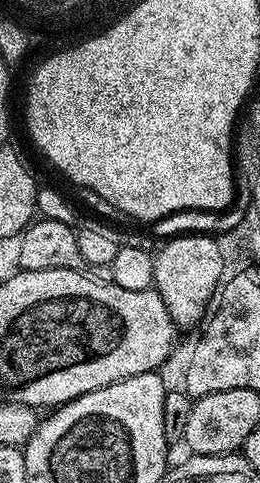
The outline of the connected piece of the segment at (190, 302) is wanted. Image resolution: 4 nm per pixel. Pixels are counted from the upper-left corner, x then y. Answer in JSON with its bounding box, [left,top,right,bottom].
[153,234,224,327]

